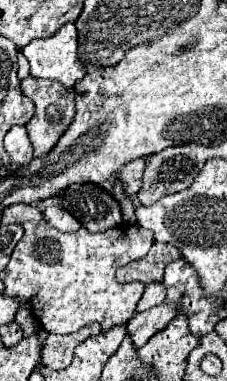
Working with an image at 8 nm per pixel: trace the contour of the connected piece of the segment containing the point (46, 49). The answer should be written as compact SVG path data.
M67 22L55 36L47 40L33 40L22 48L35 78L59 80L63 86L73 86L85 76L85 66L77 54L77 28Z

